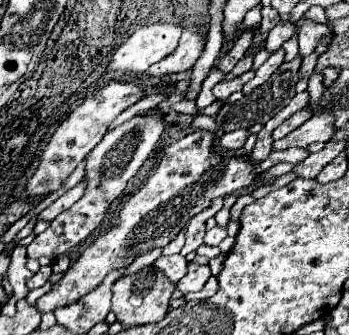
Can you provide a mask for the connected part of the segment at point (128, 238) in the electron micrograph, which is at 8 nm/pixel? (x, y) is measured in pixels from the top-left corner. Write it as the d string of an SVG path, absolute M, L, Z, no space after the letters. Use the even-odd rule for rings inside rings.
M195 130L187 134L185 138L173 142L165 148L161 164L157 166L155 174L147 180L147 184L131 194L127 204L121 210L121 222L111 228L107 234L99 236L73 266L65 272L65 276L53 284L53 288L37 300L37 310L41 314L53 312L59 306L67 306L87 292L91 292L101 280L115 268L123 268L131 264L139 254L155 248L155 246L167 246L177 232L189 224L189 220L209 206L213 198L233 194L235 190L247 188L257 174L263 170L279 164L279 162L291 162L297 164L303 158L309 156L305 148L287 148L283 152L271 152L267 160L263 160L257 166L251 166L241 156L225 156L213 148L213 132L207 130Z

